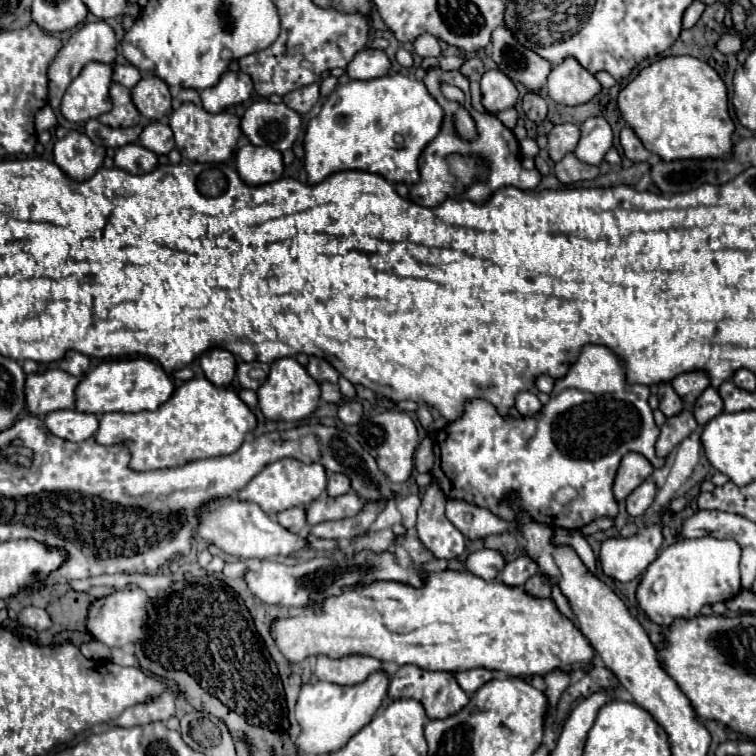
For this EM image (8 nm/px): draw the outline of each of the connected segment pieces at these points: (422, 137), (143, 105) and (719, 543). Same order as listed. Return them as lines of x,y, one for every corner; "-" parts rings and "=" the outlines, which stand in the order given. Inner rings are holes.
395,73
339,85
323,103
319,115
305,127
303,147
307,181
315,185
331,173
363,169
367,173
379,173
393,183
417,183
419,155
427,143
437,137
441,121
443,109
419,79
-
395,135
403,137
401,147
395,143
=
145,77
133,89
133,103
139,113
149,121
159,121
173,111
171,107
171,93
165,81
159,77
=
681,539
659,553
657,559
645,569
637,585
639,607
659,625
671,625
677,617
697,617
703,605
727,601
741,591
739,557
741,549
731,539

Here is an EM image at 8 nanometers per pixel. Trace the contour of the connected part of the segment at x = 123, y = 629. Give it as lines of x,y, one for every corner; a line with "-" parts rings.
125,589
125,591
115,591
107,597
95,599
89,607
87,615
87,631
93,639
105,643
107,647
125,647
133,645
135,641
143,639
145,633
145,623
147,623
147,603
149,595
143,589

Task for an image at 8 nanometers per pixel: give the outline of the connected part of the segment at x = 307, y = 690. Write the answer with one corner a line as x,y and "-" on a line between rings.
375,671
369,675
365,683
353,685
353,687
339,687
333,683
307,683
301,687
297,705
295,705
295,717
301,727
301,733
297,737
297,747
303,753
309,755
327,755
335,753
335,749
343,749
347,741
371,721
375,711
381,707
389,687
389,675
385,671

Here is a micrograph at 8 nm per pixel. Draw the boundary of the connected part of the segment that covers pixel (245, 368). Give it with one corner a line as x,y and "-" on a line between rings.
253,361
253,363
239,363
239,367
237,367
237,377
239,377
239,383
241,383
241,387
245,387
245,389
259,389
261,385
263,385
263,381
267,381
267,379
251,379
251,373
255,371
255,373
259,373
259,369
267,375
269,373
269,365
267,363
259,363
259,361

